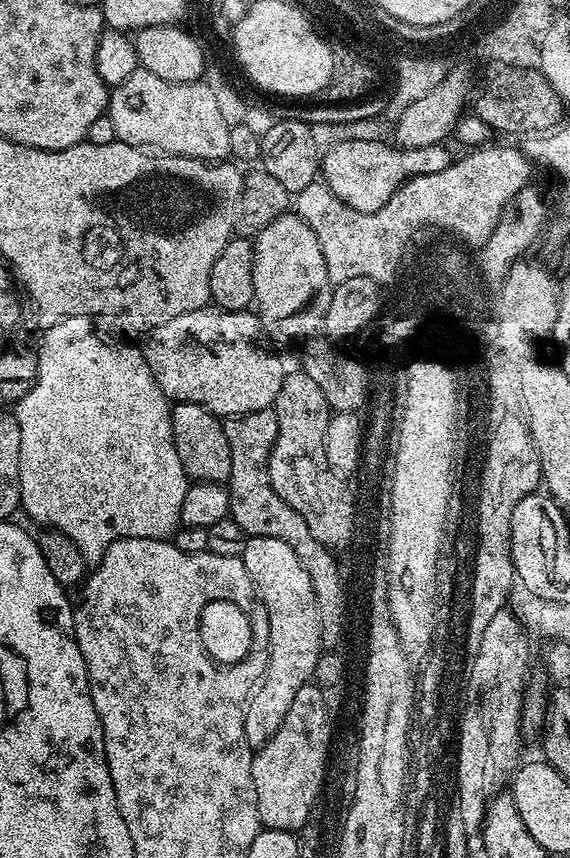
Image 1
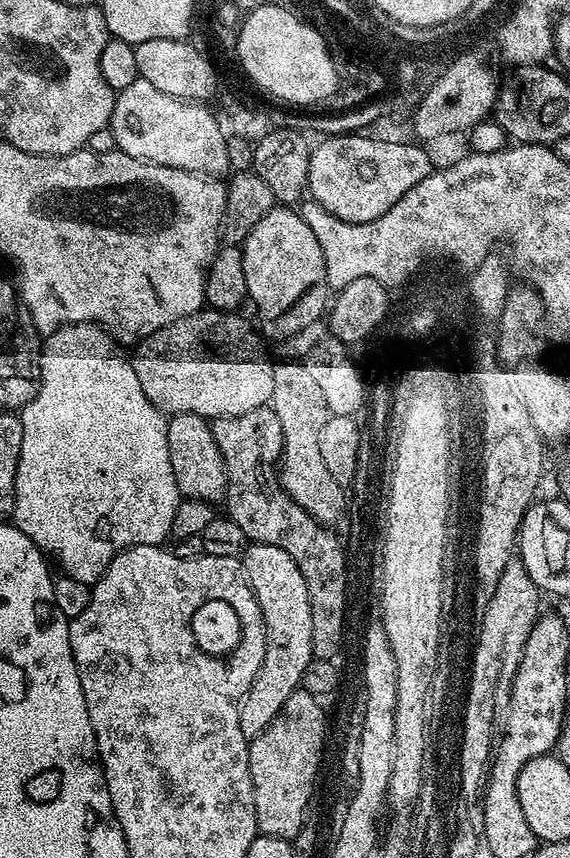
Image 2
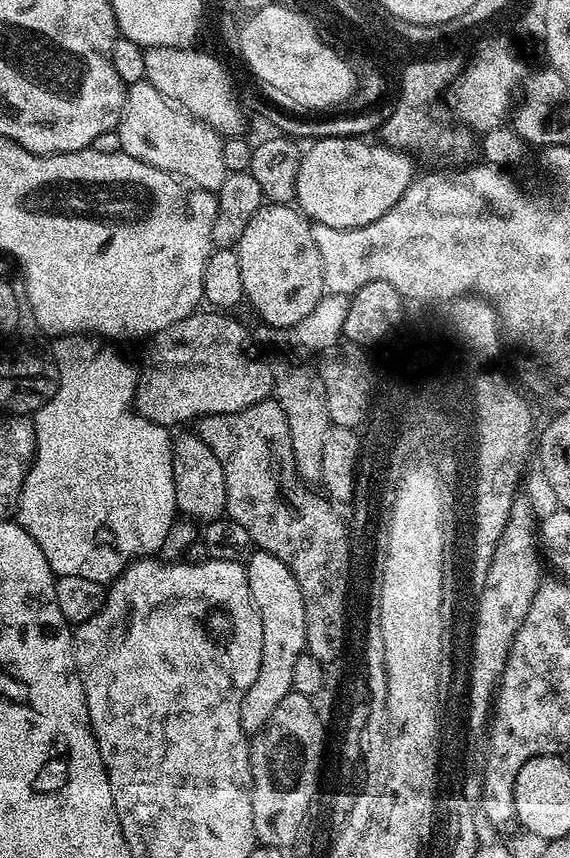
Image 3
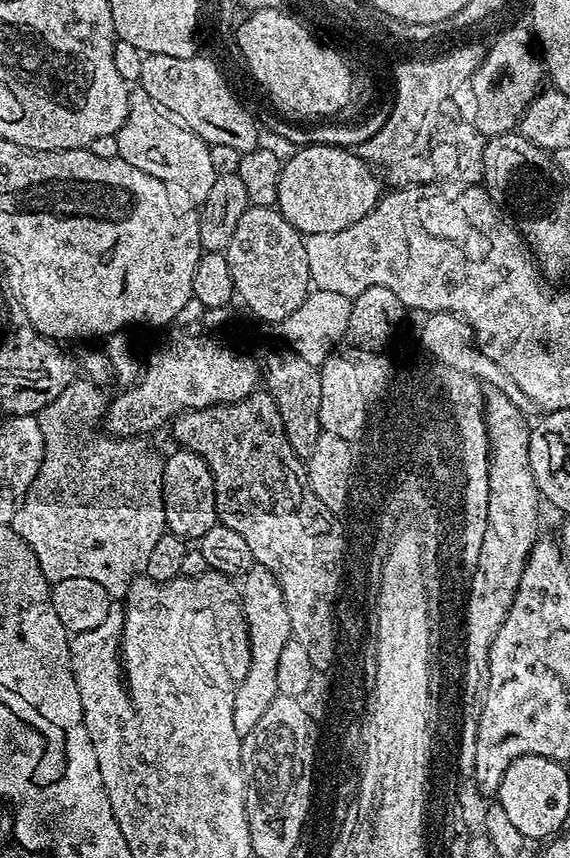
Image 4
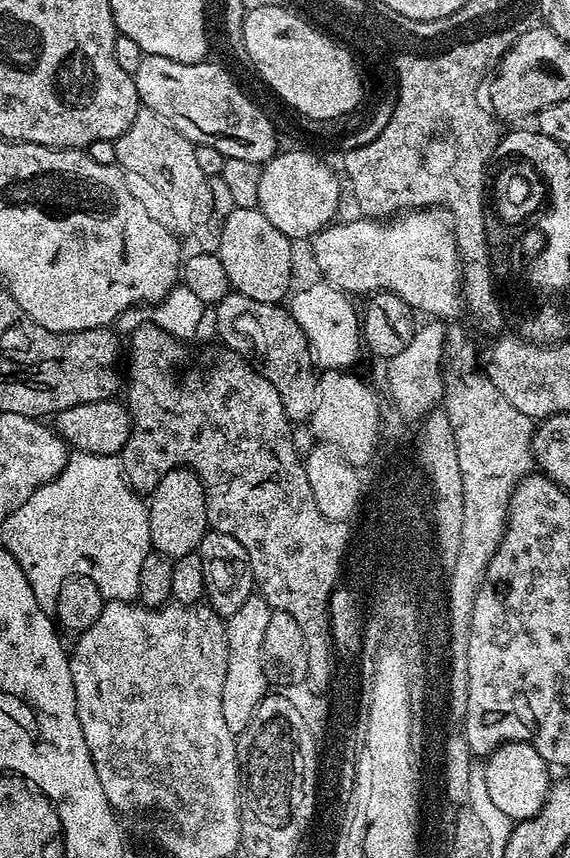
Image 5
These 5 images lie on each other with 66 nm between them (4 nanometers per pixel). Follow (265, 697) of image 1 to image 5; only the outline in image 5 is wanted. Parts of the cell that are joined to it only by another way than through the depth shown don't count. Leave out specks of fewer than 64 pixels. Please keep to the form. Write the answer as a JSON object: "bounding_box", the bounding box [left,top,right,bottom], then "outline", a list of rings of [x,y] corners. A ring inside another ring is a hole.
{"bounding_box":[222,594,273,734],"outline":[[[254,594],[242,602],[238,614],[227,617],[228,633],[228,665],[226,678],[222,686],[222,715],[226,717],[226,726],[230,726],[233,734],[246,730],[246,726],[256,713],[256,708],[266,695],[269,687],[264,676],[264,639],[266,626],[270,626],[273,609],[269,608],[263,596]]]}

